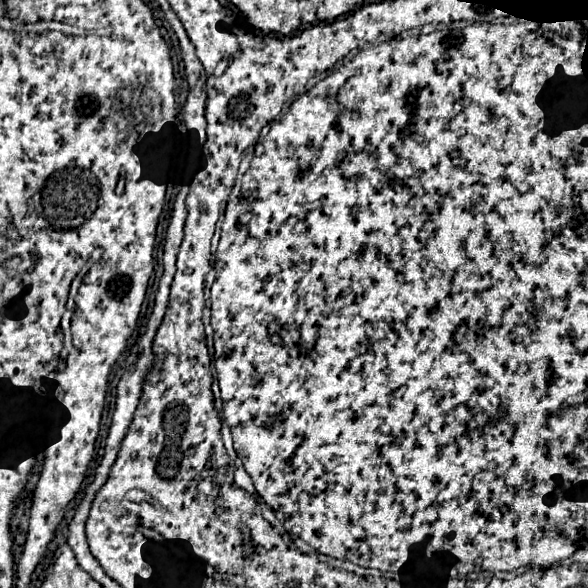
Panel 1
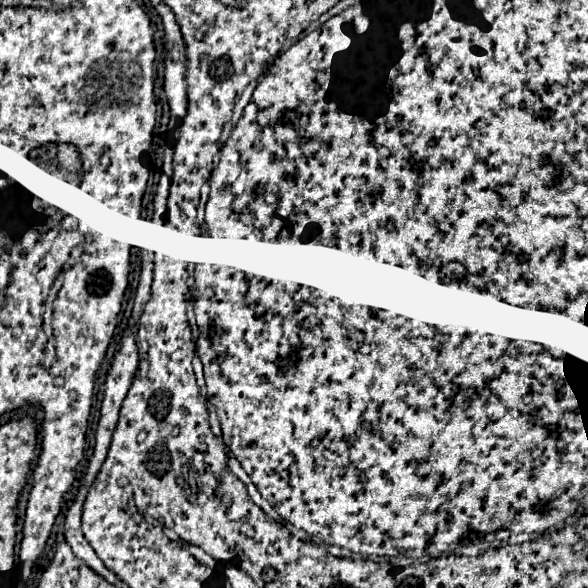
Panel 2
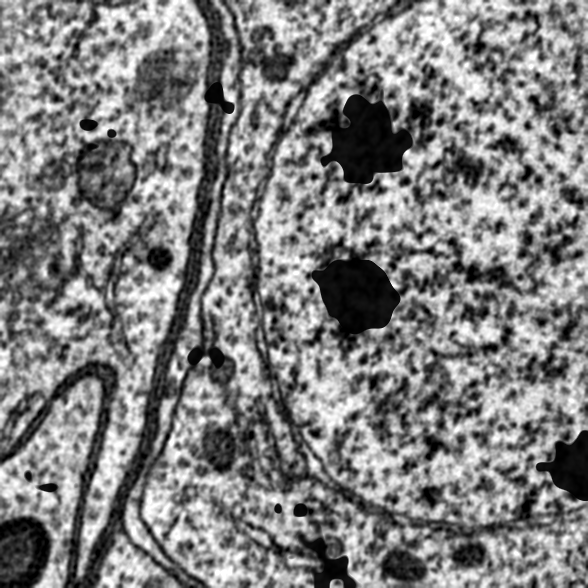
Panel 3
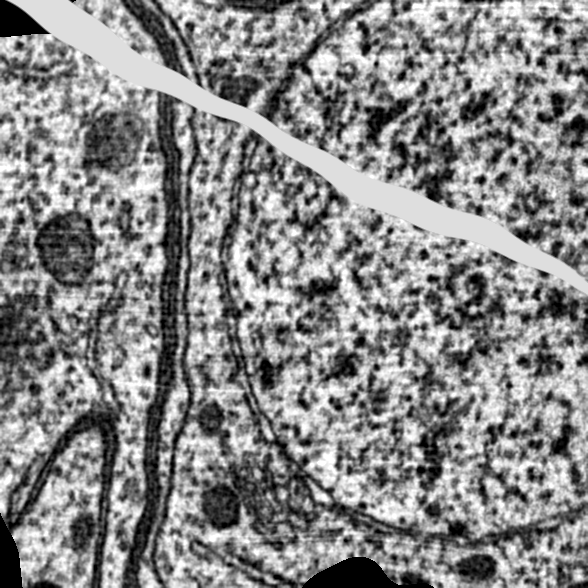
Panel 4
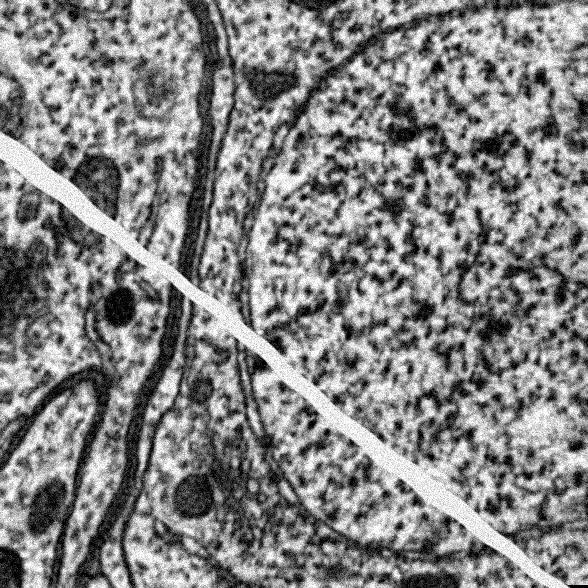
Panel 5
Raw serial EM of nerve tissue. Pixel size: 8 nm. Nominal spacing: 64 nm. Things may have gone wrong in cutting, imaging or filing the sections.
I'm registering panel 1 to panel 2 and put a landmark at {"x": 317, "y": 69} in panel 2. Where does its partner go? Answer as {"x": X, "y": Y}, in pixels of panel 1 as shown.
{"x": 340, "y": 110}

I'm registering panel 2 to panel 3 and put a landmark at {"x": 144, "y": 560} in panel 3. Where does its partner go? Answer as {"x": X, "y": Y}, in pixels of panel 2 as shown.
{"x": 88, "y": 576}

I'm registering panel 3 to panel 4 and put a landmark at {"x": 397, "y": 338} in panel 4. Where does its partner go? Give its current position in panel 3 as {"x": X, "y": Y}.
{"x": 415, "y": 320}

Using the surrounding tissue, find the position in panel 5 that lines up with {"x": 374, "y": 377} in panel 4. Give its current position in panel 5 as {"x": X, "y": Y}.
{"x": 369, "y": 377}

